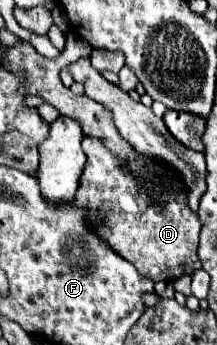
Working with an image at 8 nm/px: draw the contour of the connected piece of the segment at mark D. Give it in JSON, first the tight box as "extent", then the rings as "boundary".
{"extent":[76,137,200,283],"boundary":[[[84,137],[82,149],[88,161],[76,193],[76,207],[84,211],[88,229],[154,283],[174,281],[200,269],[196,253],[200,221],[188,207],[188,189],[178,171],[144,153],[120,163],[98,137]]]}

